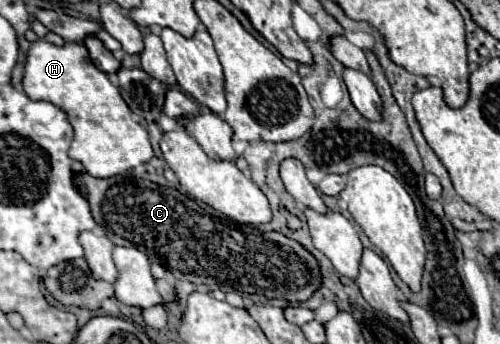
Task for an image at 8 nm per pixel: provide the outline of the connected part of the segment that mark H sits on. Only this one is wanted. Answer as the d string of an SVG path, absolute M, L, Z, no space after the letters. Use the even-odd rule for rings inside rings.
M45 39L31 45L25 63L23 91L33 101L49 101L67 113L75 129L69 157L79 161L93 177L107 179L139 165L147 165L153 149L147 131L131 119L131 111L109 77L89 61L89 51L81 43L55 47Z

